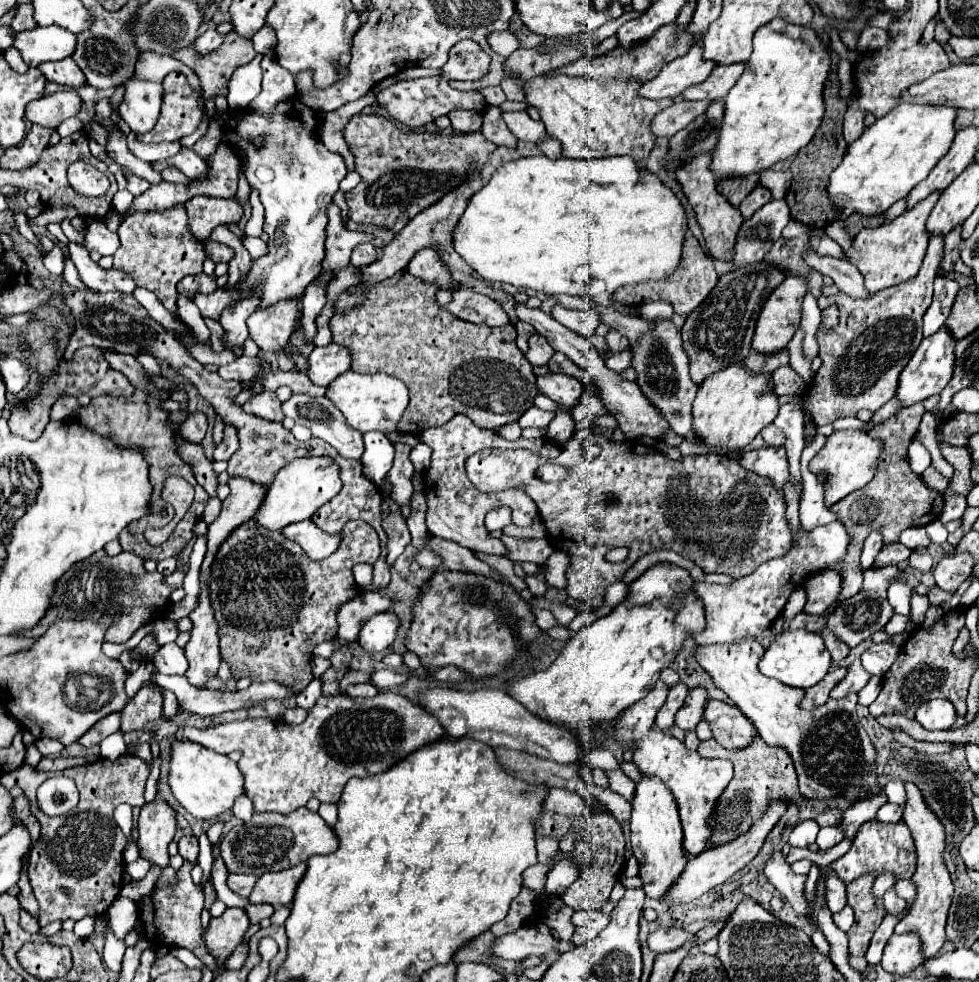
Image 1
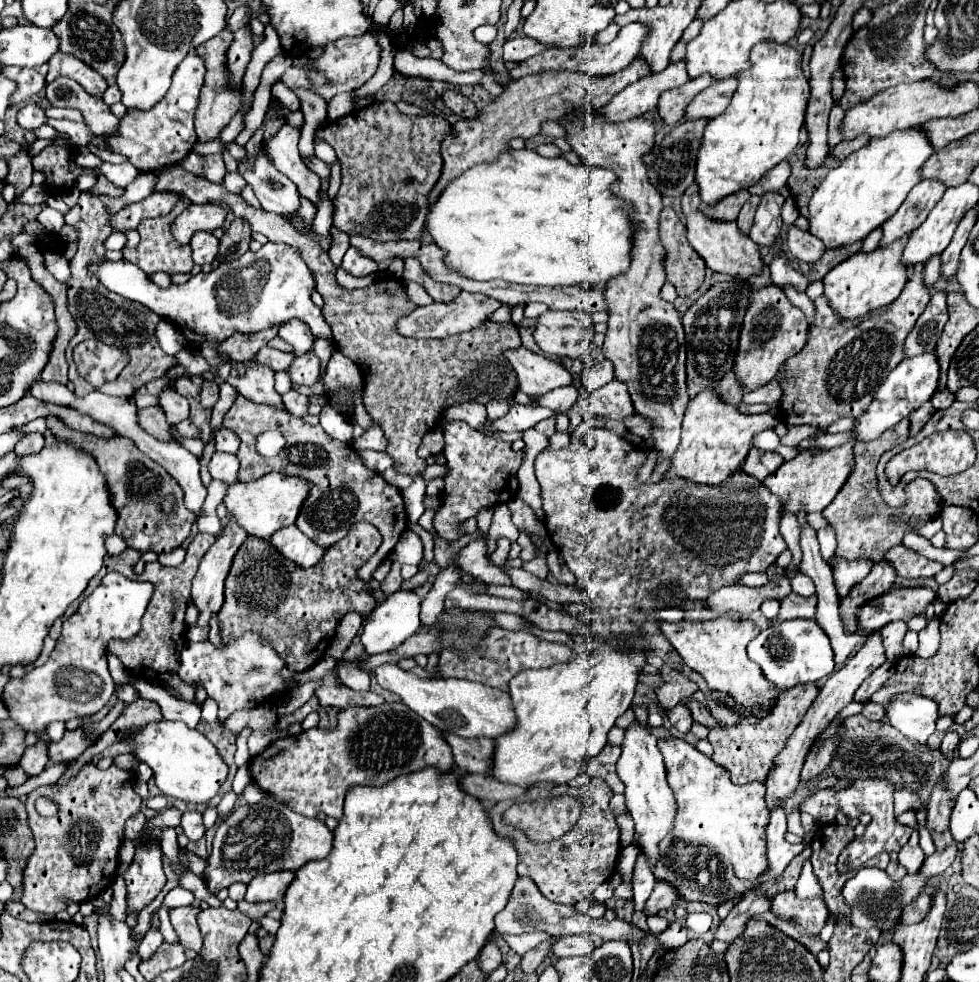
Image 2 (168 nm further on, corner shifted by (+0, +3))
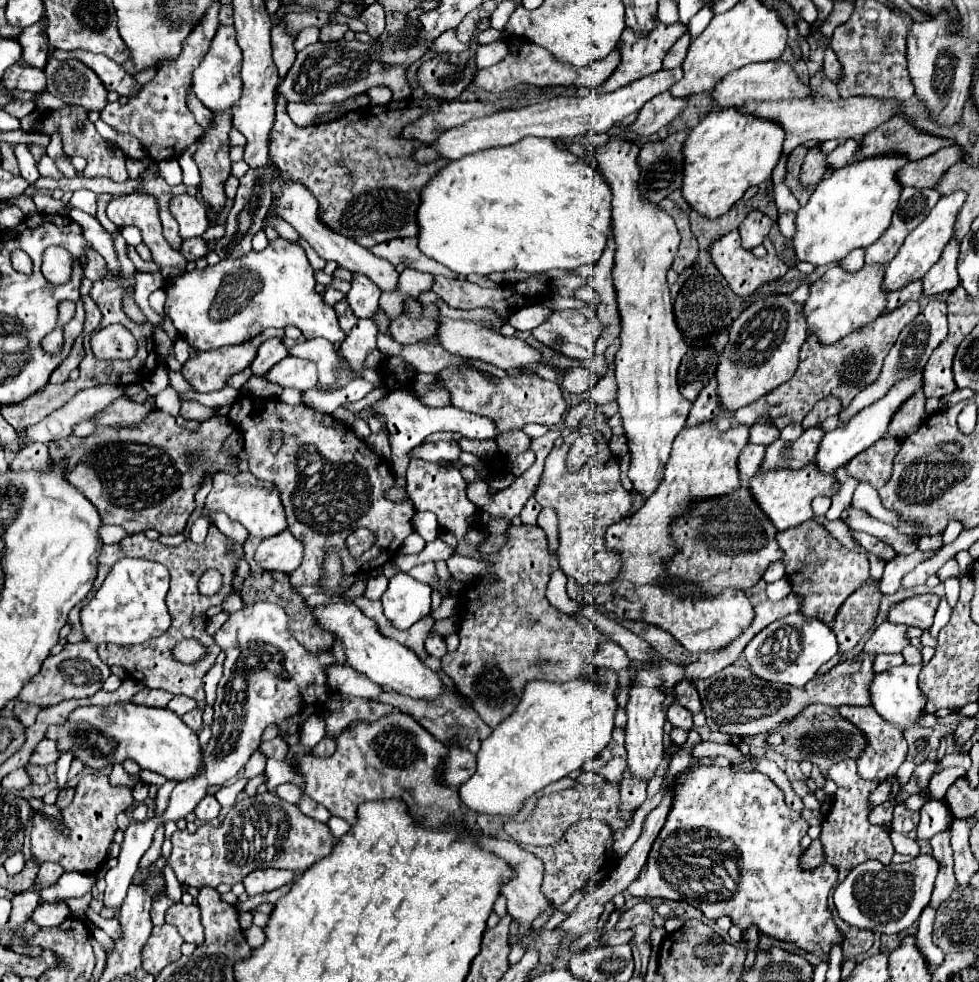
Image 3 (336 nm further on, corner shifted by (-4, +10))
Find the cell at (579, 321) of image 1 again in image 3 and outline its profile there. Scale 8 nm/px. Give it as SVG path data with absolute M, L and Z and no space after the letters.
M580 307L580 309L562 309L552 311L552 315L532 329L532 335L582 363L588 363L594 355L594 343L602 333L602 323L596 317L594 307Z

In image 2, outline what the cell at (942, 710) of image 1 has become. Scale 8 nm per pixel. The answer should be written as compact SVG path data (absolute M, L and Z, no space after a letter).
M902 692L886 706L886 722L904 736L926 744L938 720L938 704L922 694Z

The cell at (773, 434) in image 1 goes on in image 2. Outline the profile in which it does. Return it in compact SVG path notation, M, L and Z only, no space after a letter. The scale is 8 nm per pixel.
M802 424L802 426L790 426L790 428L788 428L788 434L786 434L780 442L786 444L786 446L796 446L796 444L802 442L804 438L808 438L810 434L818 434L818 432L820 432L818 428L806 426L806 424Z

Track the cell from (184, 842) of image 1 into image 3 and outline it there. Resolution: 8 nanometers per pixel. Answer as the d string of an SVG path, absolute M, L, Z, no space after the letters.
M206 795L206 797L198 803L198 807L194 809L194 813L196 813L196 819L198 819L198 821L210 823L212 819L218 817L218 813L220 813L220 803L216 801L216 797Z

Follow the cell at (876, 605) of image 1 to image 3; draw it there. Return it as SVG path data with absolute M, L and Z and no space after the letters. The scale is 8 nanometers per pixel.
M934 593L908 597L908 599L900 601L900 603L896 603L894 607L890 607L888 621L928 629L932 625L932 617L936 613L938 601L940 601L940 597L934 595Z

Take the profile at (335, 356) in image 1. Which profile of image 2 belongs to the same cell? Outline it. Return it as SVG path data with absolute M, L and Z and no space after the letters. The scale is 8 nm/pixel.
M308 352L304 356L298 356L290 366L288 366L288 374L290 374L290 382L292 384L314 384L318 374L320 374L320 360L316 358L314 352Z

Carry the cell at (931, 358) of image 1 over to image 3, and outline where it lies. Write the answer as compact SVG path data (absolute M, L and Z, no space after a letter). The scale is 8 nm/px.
M922 369L912 371L910 377L906 377L906 379L898 381L898 383L894 383L894 385L888 389L888 393L886 393L884 397L880 397L880 399L874 401L872 405L860 409L860 411L858 411L856 415L852 415L846 423L838 425L834 431L826 433L824 439L822 439L822 445L820 445L818 453L816 453L816 459L814 459L814 461L818 463L818 467L820 467L822 471L834 471L834 469L846 465L854 455L862 453L862 451L864 451L866 447L870 447L872 443L876 443L876 441L888 431L888 425L890 425L894 413L898 411L898 407L902 407L916 391L920 391L922 385L924 385Z

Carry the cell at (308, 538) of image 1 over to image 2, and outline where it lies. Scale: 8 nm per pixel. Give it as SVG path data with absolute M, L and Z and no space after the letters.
M286 526L286 528L278 530L270 538L270 544L284 558L290 558L300 568L310 568L324 556L324 550L318 548L310 538L306 538L306 534L296 530L296 526Z

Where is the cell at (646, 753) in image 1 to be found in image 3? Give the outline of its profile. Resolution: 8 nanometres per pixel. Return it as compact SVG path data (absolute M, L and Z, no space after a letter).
M688 765L672 779L670 813L652 845L640 879L628 887L628 893L640 899L660 897L686 901L700 909L708 919L716 921L718 917L728 915L740 929L756 925L758 931L770 937L794 941L802 949L818 955L828 953L834 941L842 941L826 905L838 873L834 873L831 865L810 871L802 871L798 867L798 857L802 855L800 839L806 835L806 831L808 823L784 803L782 791L768 775L716 765Z

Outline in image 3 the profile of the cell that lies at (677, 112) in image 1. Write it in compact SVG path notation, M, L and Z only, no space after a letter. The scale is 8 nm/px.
M766 61L766 63L750 63L722 77L710 91L710 101L714 107L732 107L748 101L780 101L780 99L794 99L794 97L808 97L808 95L810 91L802 87L792 67L788 67L782 61Z

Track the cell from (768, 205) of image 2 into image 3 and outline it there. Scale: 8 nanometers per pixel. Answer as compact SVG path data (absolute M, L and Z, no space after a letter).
M724 107L708 113L686 139L684 199L688 199L692 209L710 219L724 215L748 187L772 181L772 171L782 155L782 143L784 129L772 119L742 113L738 107Z

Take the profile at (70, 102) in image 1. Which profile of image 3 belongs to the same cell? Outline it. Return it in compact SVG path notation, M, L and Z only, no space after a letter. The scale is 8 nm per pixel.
M12 101L12 103L8 103L4 109L6 109L12 117L22 119L22 117L26 117L26 115L30 115L30 113L36 111L36 103L34 103L34 101Z

